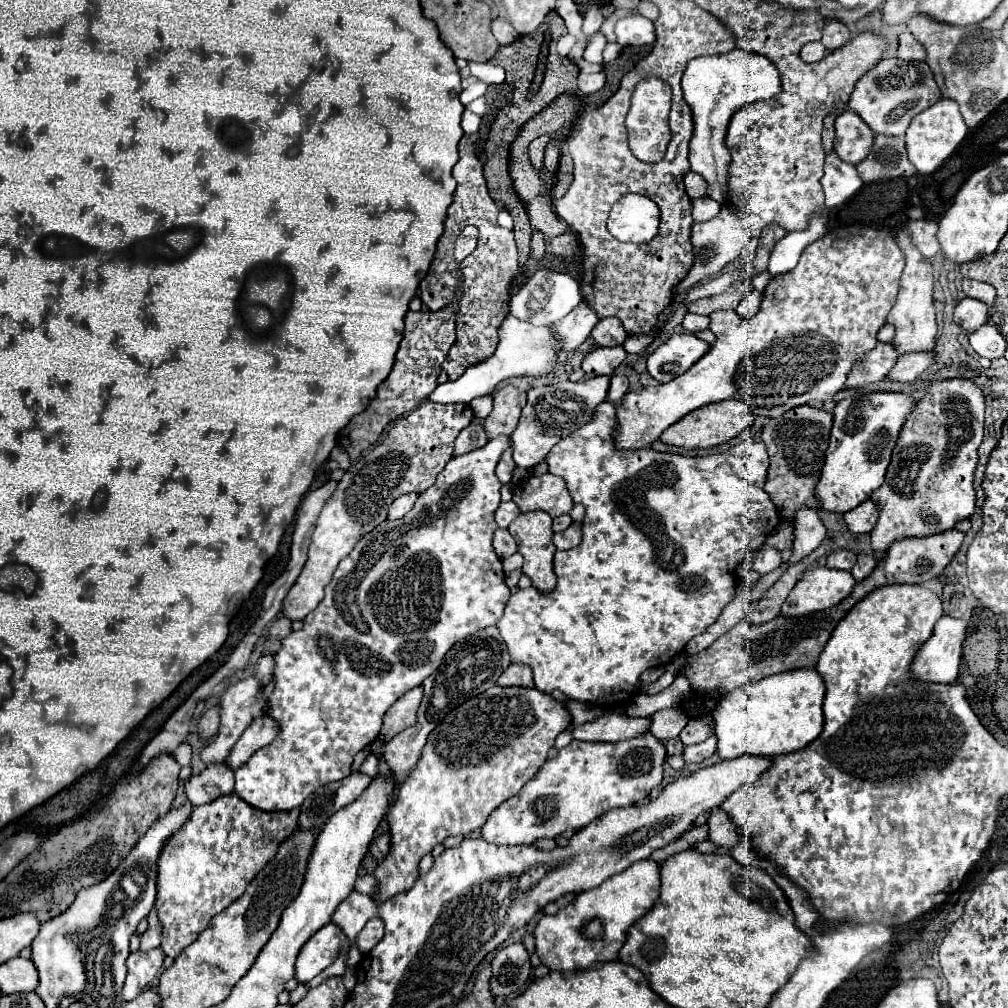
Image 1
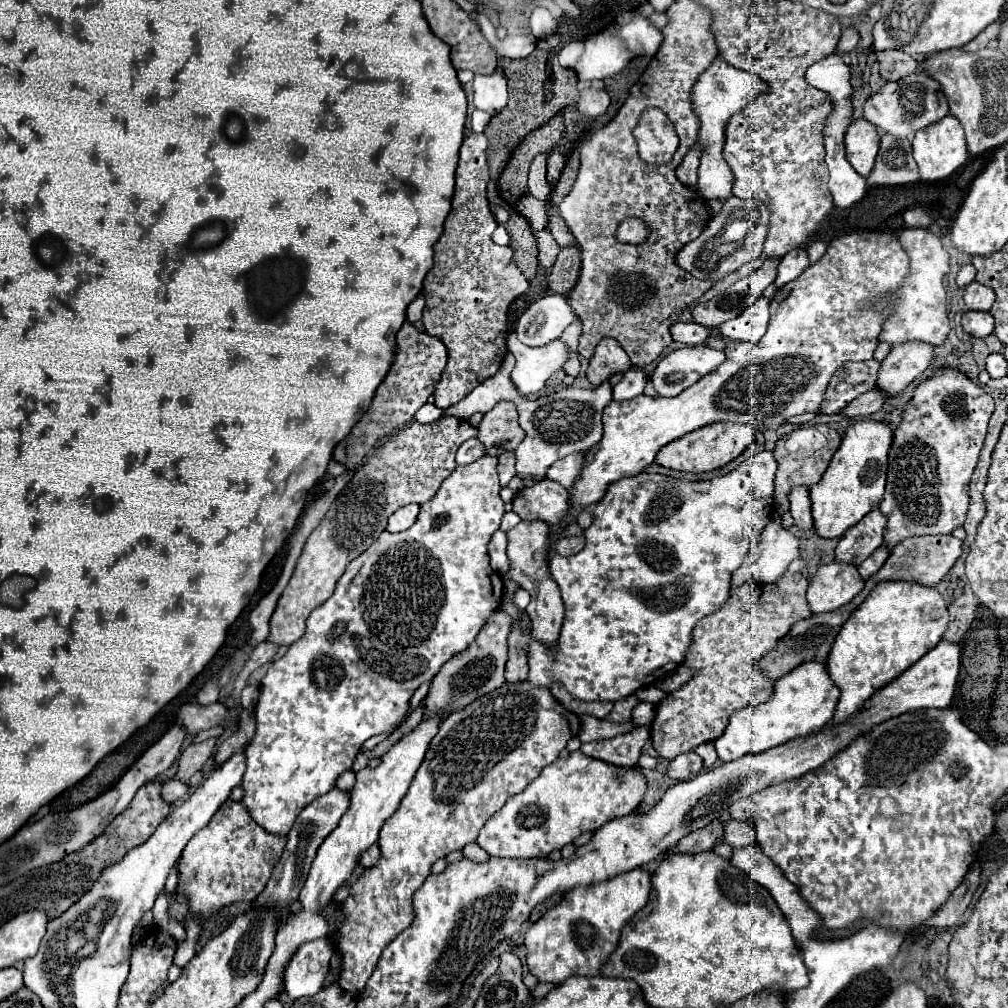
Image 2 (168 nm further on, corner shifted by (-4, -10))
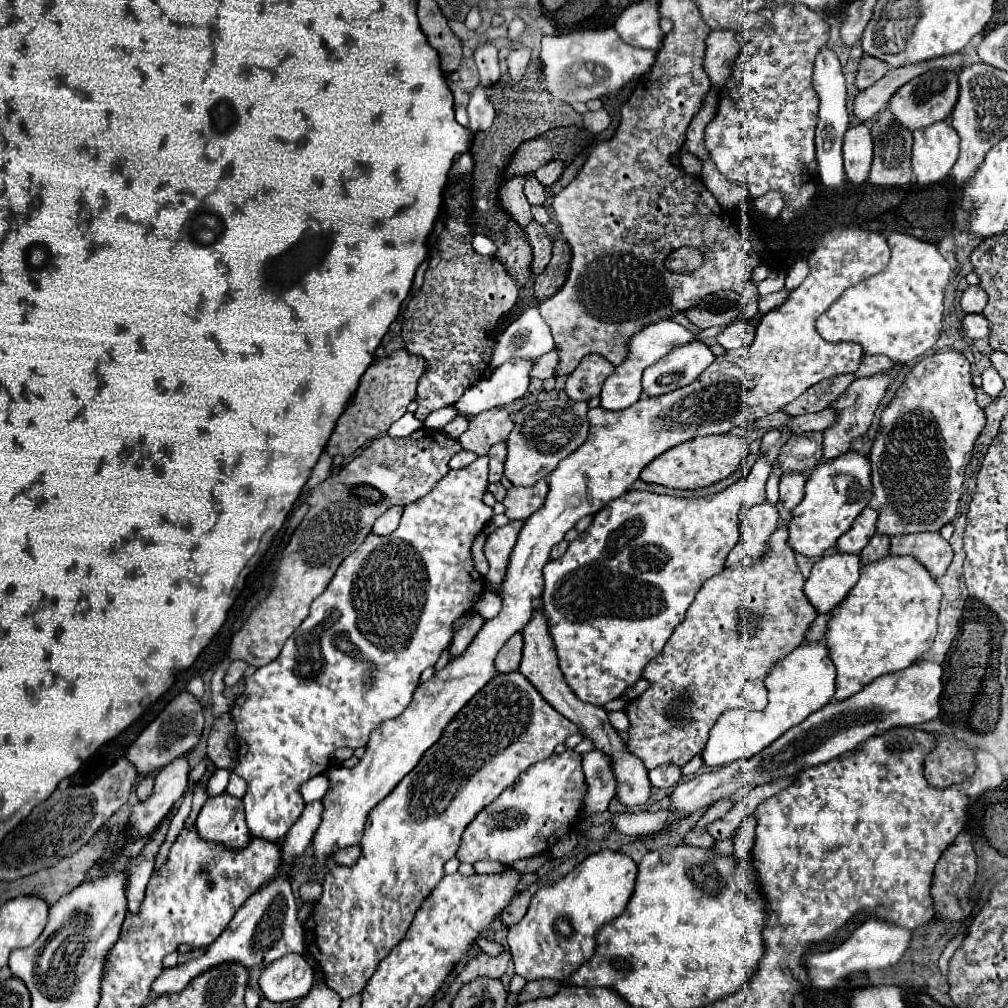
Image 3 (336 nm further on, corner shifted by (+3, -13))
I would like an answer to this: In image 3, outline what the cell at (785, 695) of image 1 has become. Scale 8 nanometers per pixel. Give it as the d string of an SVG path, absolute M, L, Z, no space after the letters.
M822 642L800 644L792 654L780 660L766 678L768 688L768 706L762 712L748 710L730 710L724 712L722 718L712 728L710 740L702 752L704 764L712 768L726 766L730 762L756 756L764 748L768 748L776 738L780 738L786 730L806 720L812 712L824 708L834 692L834 664L828 658L828 650Z

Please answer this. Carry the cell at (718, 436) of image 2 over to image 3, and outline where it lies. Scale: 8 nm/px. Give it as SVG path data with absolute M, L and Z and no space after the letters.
M710 434L710 436L700 436L692 438L692 442L682 442L680 446L674 446L668 450L668 454L660 454L656 462L650 462L640 478L644 482L652 484L662 484L670 488L682 488L682 490L694 490L694 488L704 488L710 486L728 474L732 474L744 460L748 452L748 444L744 438L736 434Z

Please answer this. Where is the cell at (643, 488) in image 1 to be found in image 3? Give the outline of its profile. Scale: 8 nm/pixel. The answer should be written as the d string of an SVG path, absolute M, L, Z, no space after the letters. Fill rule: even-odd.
M768 430L764 436L762 436L762 444L760 444L760 454L750 470L750 474L746 478L742 478L740 482L724 488L722 492L718 494L710 494L710 496L702 496L702 498L676 498L676 496L670 496L670 494L654 494L654 492L648 492L648 490L630 490L618 498L614 498L612 502L608 502L592 520L590 528L586 532L582 532L574 542L570 542L566 554L558 560L550 560L546 566L544 566L544 582L546 582L546 588L544 588L544 594L542 594L542 600L544 600L544 610L546 614L550 616L550 634L554 638L554 644L556 644L556 650L558 650L558 660L562 660L562 674L568 682L568 686L572 688L572 692L584 700L584 702L590 702L590 704L596 704L596 706L604 706L606 702L618 698L620 694L624 694L632 684L636 684L636 680L642 678L642 672L646 668L646 664L656 658L664 644L668 642L668 638L672 636L674 628L684 620L684 614L688 610L688 606L692 604L694 596L698 594L698 590L702 588L702 584L720 574L724 570L724 562L728 558L728 554L732 552L732 548L738 544L738 538L740 538L740 512L742 508L752 508L752 506L758 506L760 502L766 502L766 480L772 472L772 464L766 460L764 452L774 446L778 440L780 440L782 432L780 430ZM560 592L564 592L564 604L560 602Z

